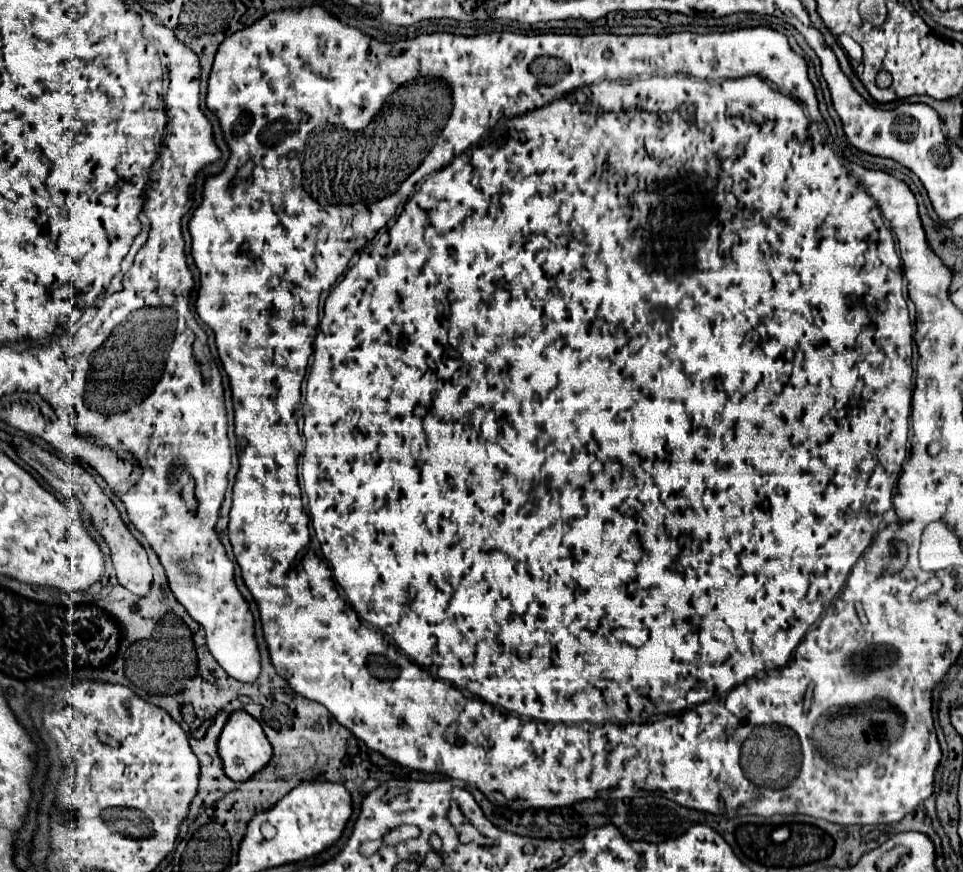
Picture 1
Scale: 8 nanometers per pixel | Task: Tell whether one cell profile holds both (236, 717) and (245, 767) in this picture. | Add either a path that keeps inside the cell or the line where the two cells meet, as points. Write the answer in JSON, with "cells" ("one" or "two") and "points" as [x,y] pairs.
{"cells":"one","points":[[241,742]]}

